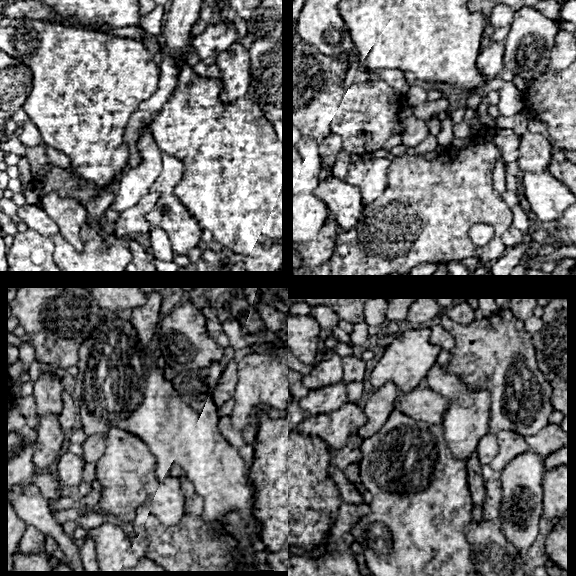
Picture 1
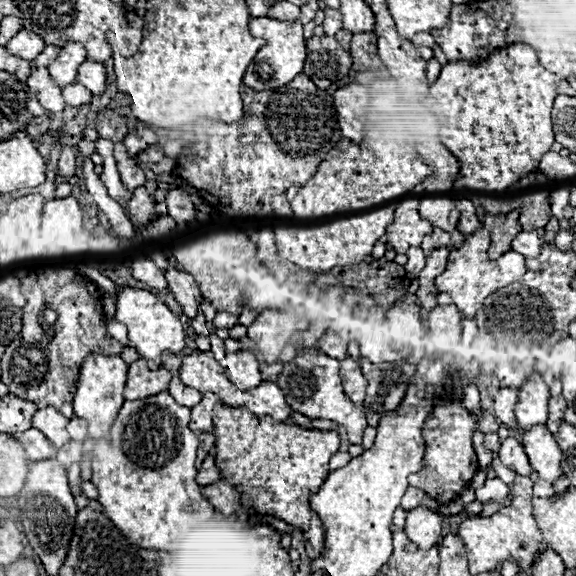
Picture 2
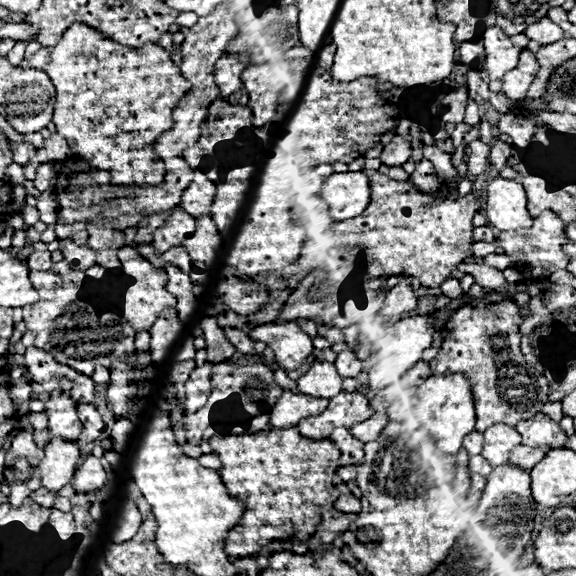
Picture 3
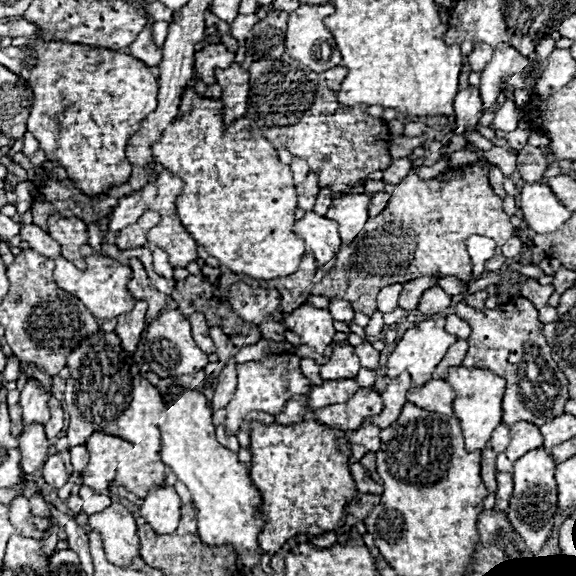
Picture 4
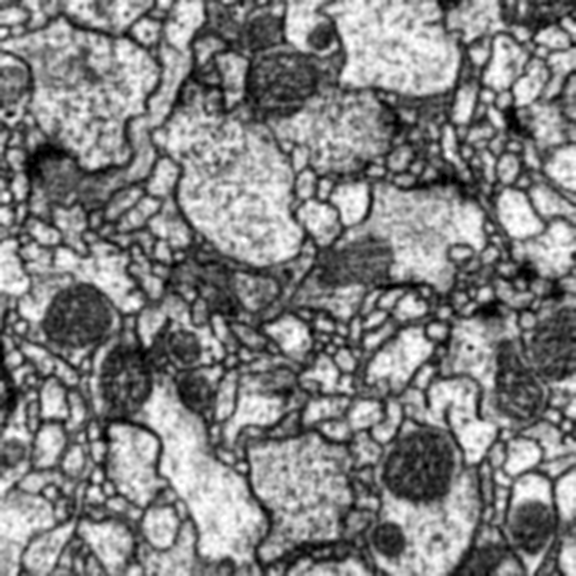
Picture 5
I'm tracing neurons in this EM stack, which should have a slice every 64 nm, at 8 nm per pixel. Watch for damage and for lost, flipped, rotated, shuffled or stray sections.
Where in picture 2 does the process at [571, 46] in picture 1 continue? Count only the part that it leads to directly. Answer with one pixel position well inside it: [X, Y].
[38, 84]

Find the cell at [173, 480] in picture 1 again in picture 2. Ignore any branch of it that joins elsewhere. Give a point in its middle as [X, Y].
[423, 526]

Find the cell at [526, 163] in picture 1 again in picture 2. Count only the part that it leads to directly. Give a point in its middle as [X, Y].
[66, 165]

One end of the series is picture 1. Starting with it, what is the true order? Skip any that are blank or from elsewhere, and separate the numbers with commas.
1, 4, 5, 3, 2

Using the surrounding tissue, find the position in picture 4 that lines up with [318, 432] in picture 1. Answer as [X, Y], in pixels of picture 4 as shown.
[333, 422]

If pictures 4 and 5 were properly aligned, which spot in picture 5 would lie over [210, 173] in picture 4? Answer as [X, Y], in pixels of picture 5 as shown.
[211, 159]

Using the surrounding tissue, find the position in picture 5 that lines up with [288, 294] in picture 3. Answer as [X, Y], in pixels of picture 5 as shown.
[290, 290]

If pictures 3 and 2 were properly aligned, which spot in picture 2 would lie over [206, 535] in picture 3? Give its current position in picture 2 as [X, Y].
[341, 537]

